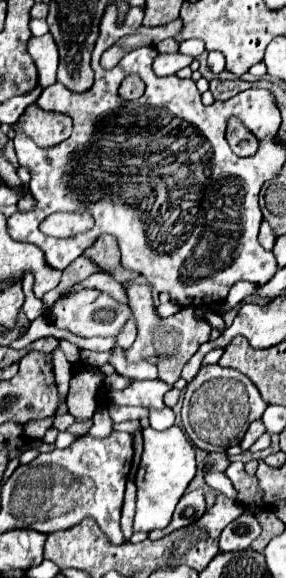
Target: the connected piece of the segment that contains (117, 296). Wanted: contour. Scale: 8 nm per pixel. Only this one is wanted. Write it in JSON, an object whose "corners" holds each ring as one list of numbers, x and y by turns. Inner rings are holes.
{"corners":[[96,272,92,274,90,278,84,280,84,286,80,288,93,288,98,289,106,294,110,294,114,300,122,302,122,304,128,304,128,298,122,287,122,284,118,284,110,274,104,274,104,272]]}

